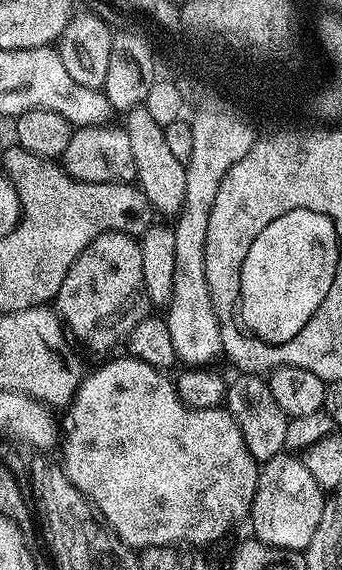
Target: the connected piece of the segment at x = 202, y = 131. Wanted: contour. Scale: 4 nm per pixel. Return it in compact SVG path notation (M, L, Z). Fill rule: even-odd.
M203 116L193 129L193 155L185 163L185 199L173 221L173 295L165 307L173 351L187 367L208 366L215 356L223 353L221 327L209 291L209 279L205 279L205 235L209 235L209 215L221 187L222 173L233 167L231 161L244 153L248 141L251 137L247 129L224 117Z

